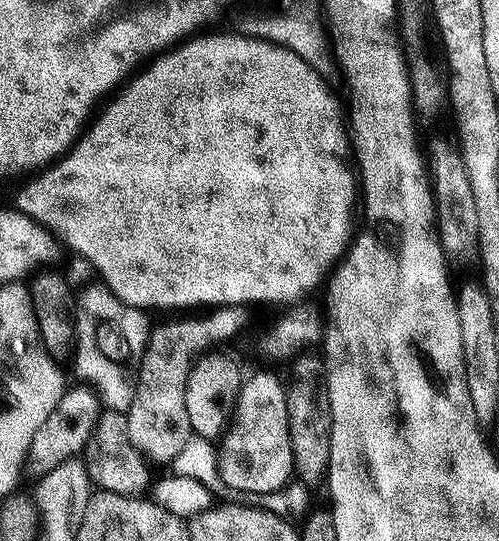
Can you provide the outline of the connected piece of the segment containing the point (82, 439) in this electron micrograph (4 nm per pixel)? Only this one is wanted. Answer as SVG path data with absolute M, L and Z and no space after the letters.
M77 384L77 387L68 387L56 403L54 410L47 416L35 435L31 438L28 453L25 456L23 472L26 477L40 478L46 476L56 466L72 459L85 447L90 438L90 432L94 428L101 413L101 403L96 393L86 385Z

